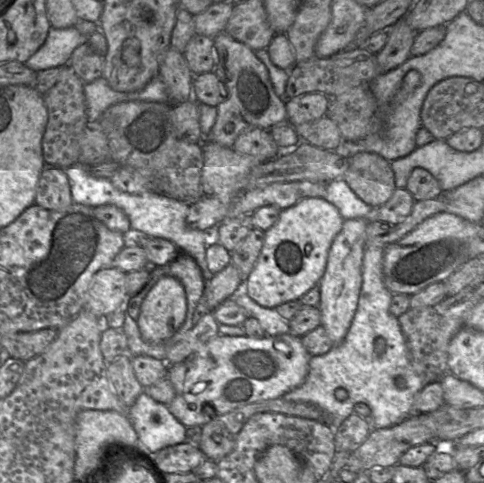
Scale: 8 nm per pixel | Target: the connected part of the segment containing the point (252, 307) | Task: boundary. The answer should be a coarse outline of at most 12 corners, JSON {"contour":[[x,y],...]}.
{"contour":[[244,290],[229,300],[256,318],[266,335],[291,333],[274,308],[253,301]]}

